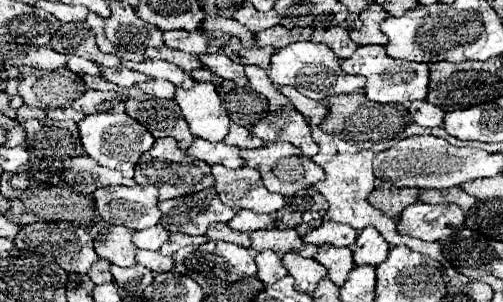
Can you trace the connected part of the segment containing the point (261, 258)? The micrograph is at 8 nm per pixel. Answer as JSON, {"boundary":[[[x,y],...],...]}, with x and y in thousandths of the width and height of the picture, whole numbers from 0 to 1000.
{"boundary":[[[525,828],[525,834],[509,841],[509,854],[505,854],[509,861],[509,881],[513,881],[509,921],[521,927],[525,940],[545,940],[557,921],[565,921],[573,901],[561,881],[557,854],[561,854],[561,841],[549,841],[541,828]]]}

